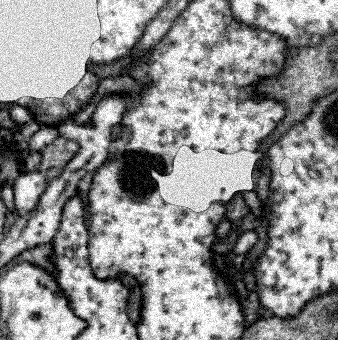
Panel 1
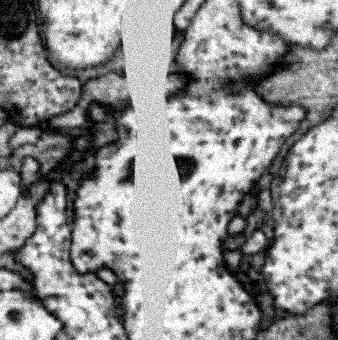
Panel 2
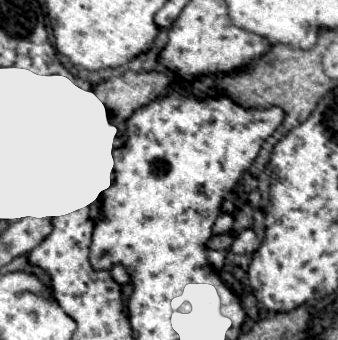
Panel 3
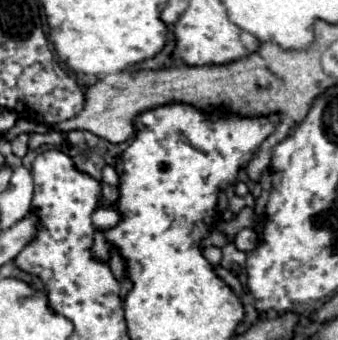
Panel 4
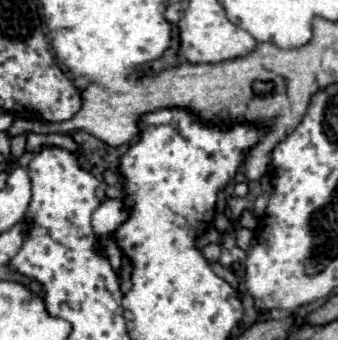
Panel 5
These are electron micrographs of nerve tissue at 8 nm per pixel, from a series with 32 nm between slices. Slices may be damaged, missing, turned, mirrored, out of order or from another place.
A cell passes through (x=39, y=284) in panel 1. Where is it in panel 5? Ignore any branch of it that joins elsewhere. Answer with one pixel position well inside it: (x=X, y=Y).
(x=14, y=330)

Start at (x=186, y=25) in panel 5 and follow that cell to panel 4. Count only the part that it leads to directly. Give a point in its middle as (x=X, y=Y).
(x=205, y=35)

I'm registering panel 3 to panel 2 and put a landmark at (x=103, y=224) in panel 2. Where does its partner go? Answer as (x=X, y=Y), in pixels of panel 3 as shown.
(x=126, y=224)

